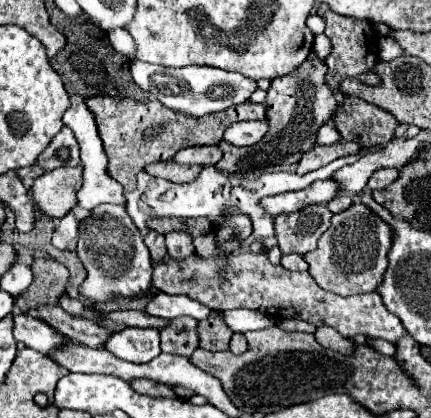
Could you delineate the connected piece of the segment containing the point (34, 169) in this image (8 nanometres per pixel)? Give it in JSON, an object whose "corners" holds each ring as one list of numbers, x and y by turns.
{"corners":[[38,164,28,166,28,168,20,168,20,170,16,170,18,178,20,178,20,180,24,180,24,182,32,182,32,180,36,180,42,172,44,172,44,170,42,170]]}

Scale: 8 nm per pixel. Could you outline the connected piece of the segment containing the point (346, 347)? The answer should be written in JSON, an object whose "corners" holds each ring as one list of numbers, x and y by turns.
{"corners":[[322,326,316,330,316,340,320,340,320,344,324,348,332,348,332,350,338,350,342,354,350,354,352,352,352,340,340,336,334,328,330,326]]}

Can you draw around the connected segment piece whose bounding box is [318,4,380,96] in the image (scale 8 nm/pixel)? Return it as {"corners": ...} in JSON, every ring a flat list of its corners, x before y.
{"corners":[[326,4,318,6,318,16,324,18,326,22,326,36,332,42,332,50,330,54,324,58,324,64,328,66,328,74,326,74,326,84,342,96,340,84,346,78,356,78,368,86,372,84,380,84,380,76,376,76,374,66,378,62,378,48,376,48,376,32,372,30,372,24,366,20,358,20,358,18,348,18,348,16,340,16,336,12,332,12]]}

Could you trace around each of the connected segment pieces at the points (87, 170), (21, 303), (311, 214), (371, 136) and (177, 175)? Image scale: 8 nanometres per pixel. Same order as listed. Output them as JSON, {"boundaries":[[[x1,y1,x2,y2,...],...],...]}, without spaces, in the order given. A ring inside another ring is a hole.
{"boundaries":[[[70,96,70,108,64,112,64,124,68,128,72,128,78,144,80,144,80,158,82,158,82,168,84,168,84,182,82,182,82,188,78,190,78,204,86,210,92,210,94,206,98,204,104,204,104,202,112,202,112,204,124,204,124,192,122,192,122,184,116,182,110,174,108,174,108,156,102,148,102,140,98,136,98,128,96,128,96,122,94,122,94,116,88,112,86,104,84,104,84,98,80,96]],[[34,260,32,288,14,300,16,310,22,314,34,312,38,306,58,306,58,300,66,294,68,270,56,260]],[[308,206,294,214,280,214,274,218,276,240,282,254,300,254,312,252,318,248,320,236,330,226,330,212,326,206]],[[344,96,334,116,334,124,344,140,360,144,360,148,374,148,394,140,398,128,396,118,354,96]],[[172,160,168,162,156,162,156,164,148,164,146,172,150,176,156,178,164,178,164,180,172,180,176,184,184,184,184,182,192,182,196,180,196,176,200,174,200,166,180,166]]]}

